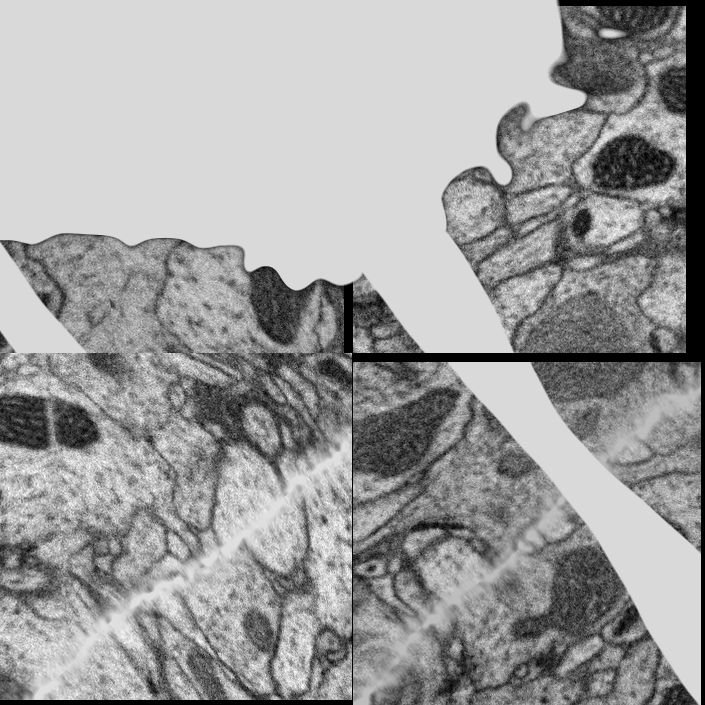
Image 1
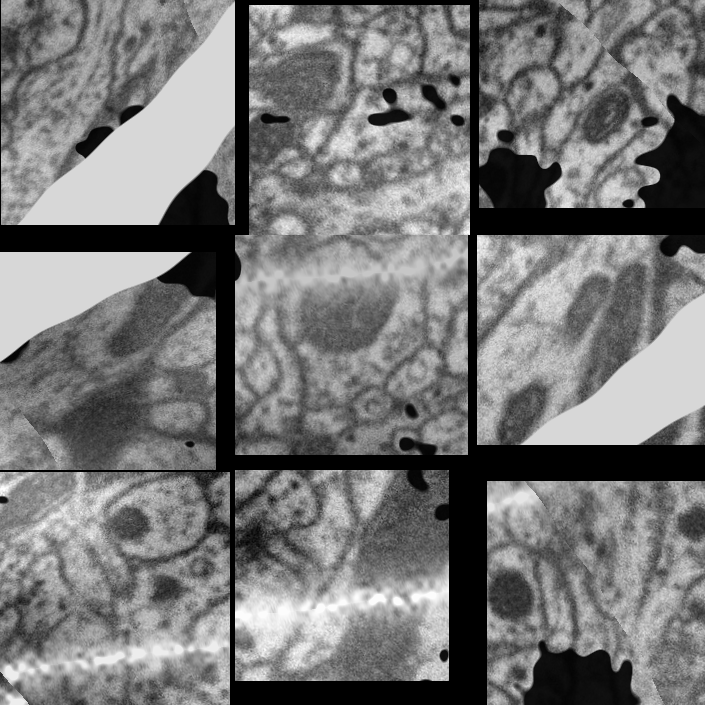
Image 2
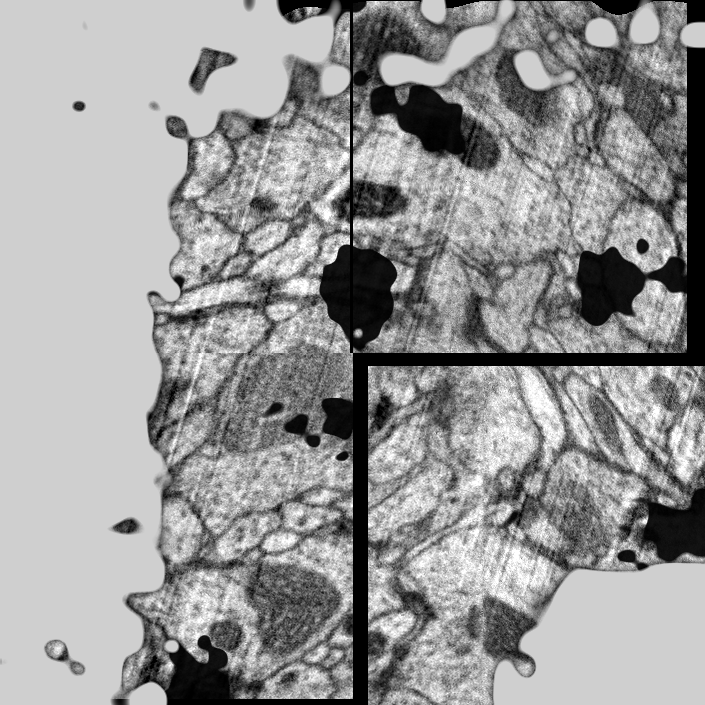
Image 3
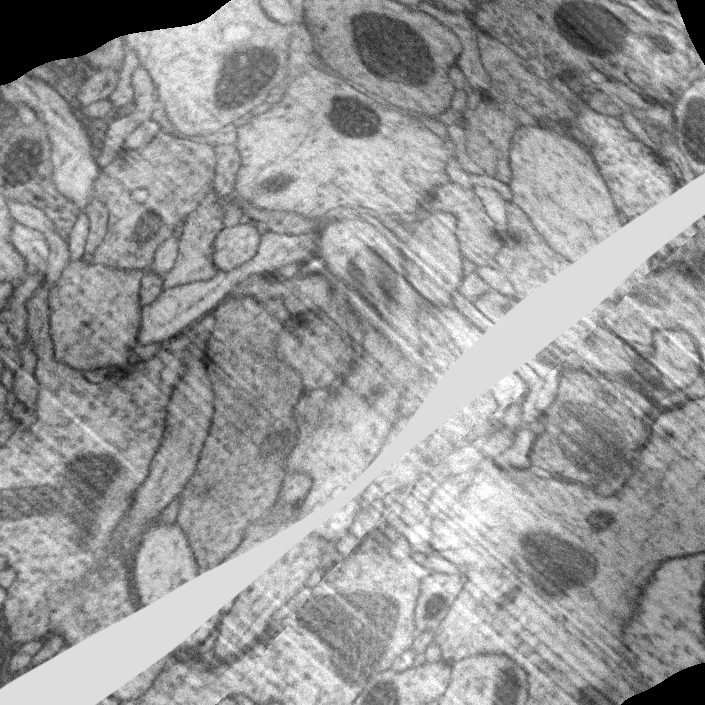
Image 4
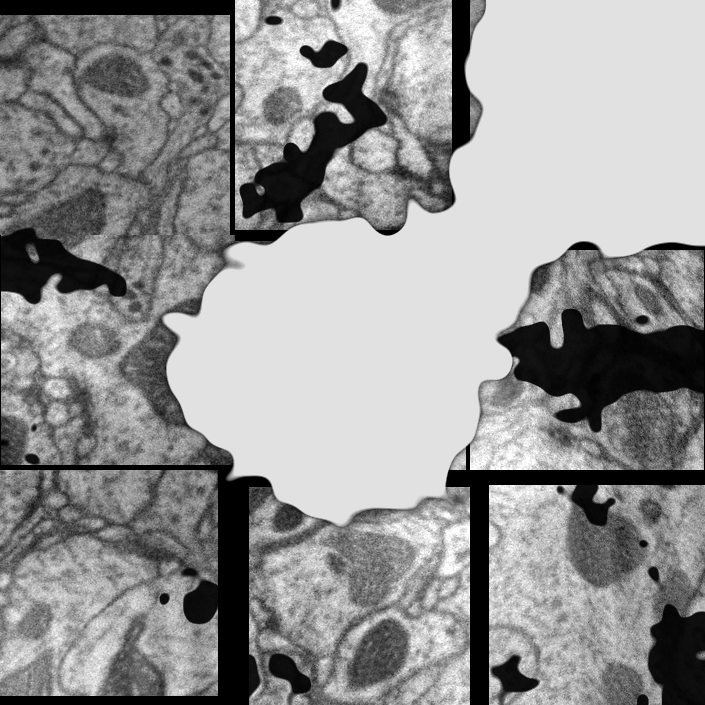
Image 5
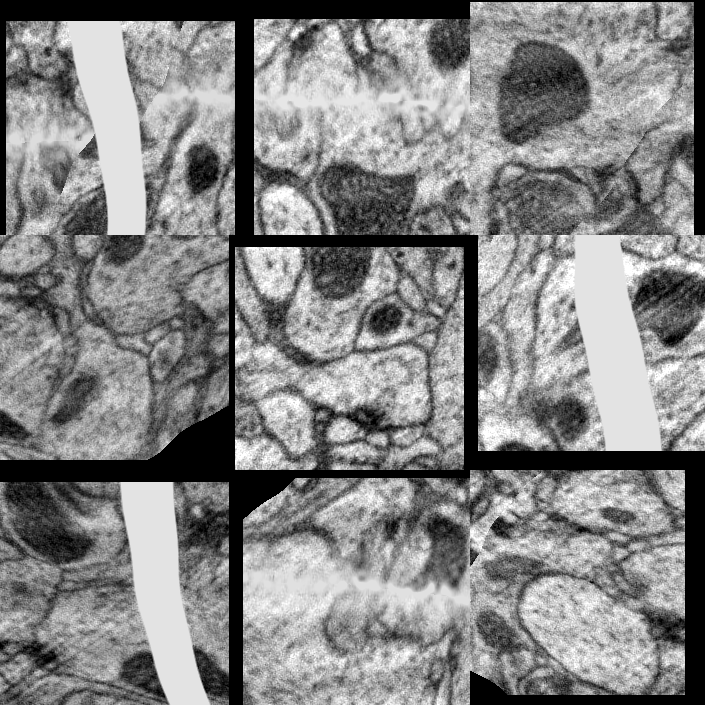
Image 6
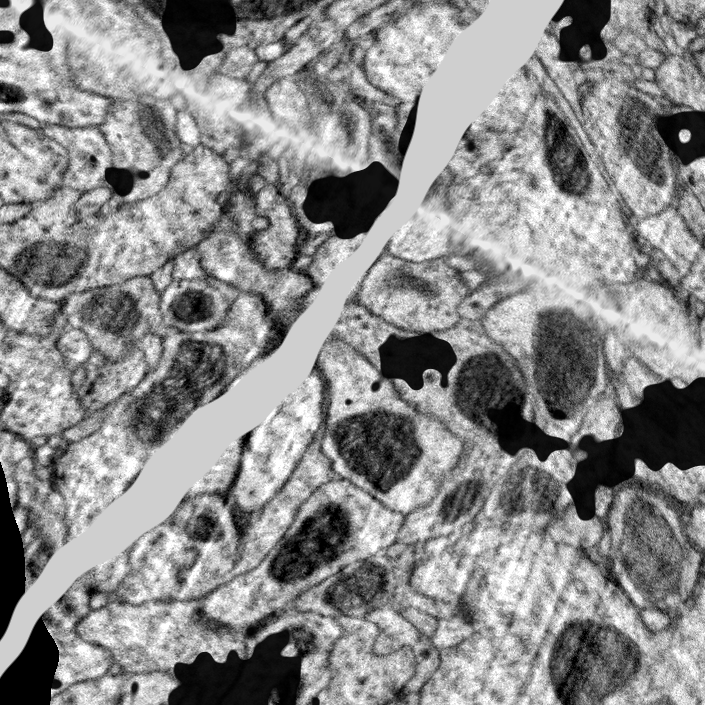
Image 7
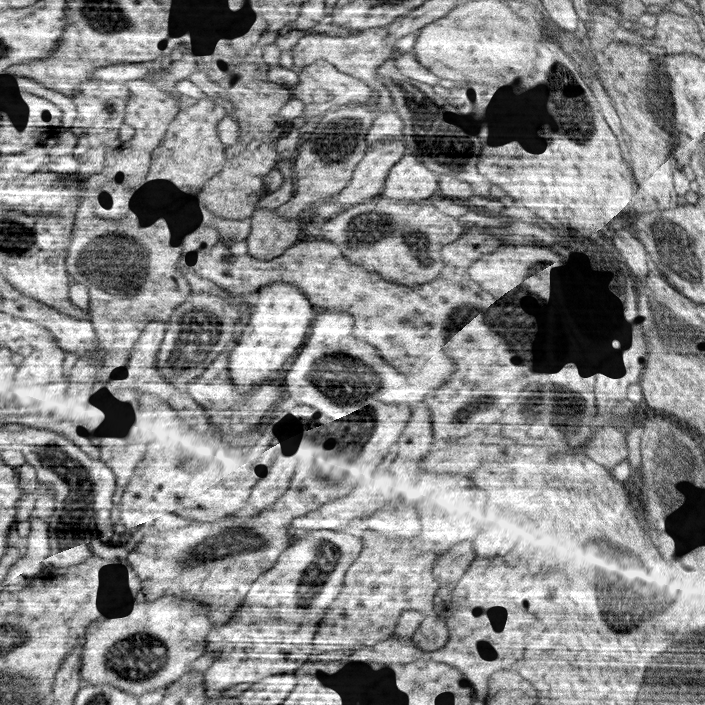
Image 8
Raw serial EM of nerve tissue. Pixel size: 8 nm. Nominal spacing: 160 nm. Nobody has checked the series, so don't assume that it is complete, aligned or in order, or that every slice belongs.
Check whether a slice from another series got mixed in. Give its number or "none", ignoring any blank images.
2

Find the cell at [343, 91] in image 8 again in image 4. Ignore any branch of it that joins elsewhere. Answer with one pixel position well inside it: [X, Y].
[75, 168]

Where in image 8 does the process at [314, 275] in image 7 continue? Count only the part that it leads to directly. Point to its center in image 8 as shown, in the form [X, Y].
[368, 177]

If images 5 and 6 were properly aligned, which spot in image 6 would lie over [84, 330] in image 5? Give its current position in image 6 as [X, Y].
[460, 196]

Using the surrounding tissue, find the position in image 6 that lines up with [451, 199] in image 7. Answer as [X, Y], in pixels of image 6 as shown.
[16, 317]

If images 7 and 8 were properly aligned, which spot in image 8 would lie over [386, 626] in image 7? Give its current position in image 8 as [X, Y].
[417, 537]

